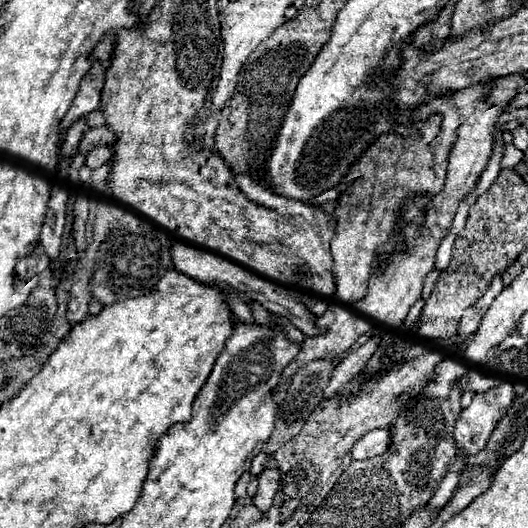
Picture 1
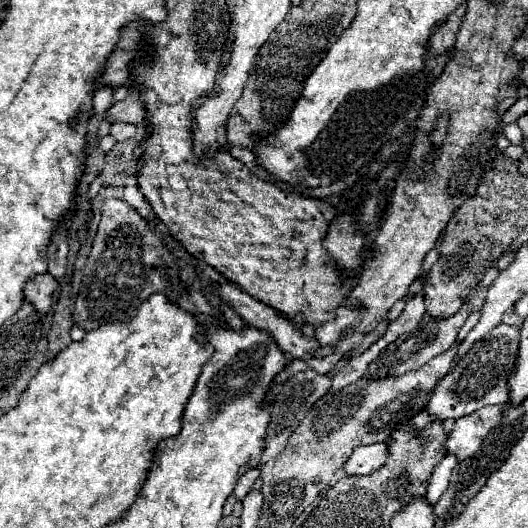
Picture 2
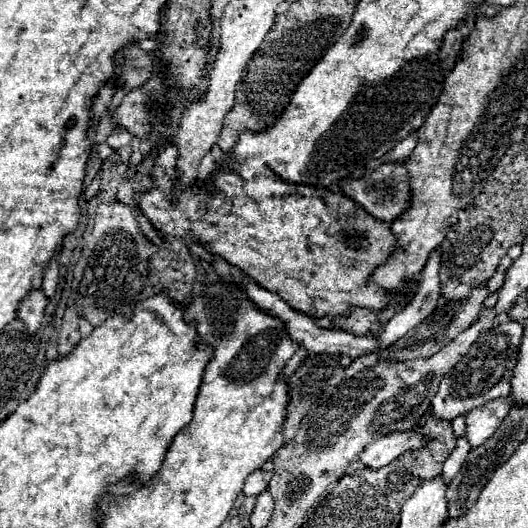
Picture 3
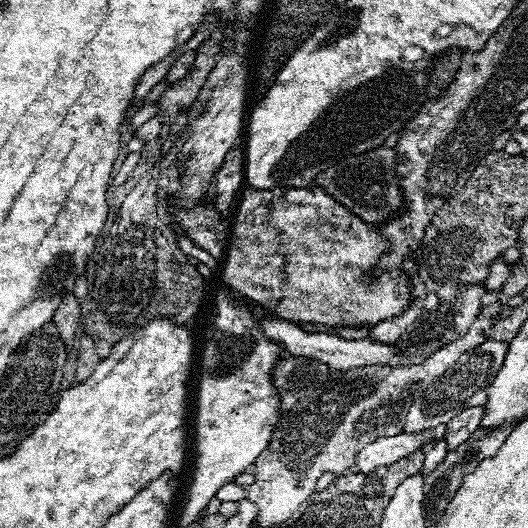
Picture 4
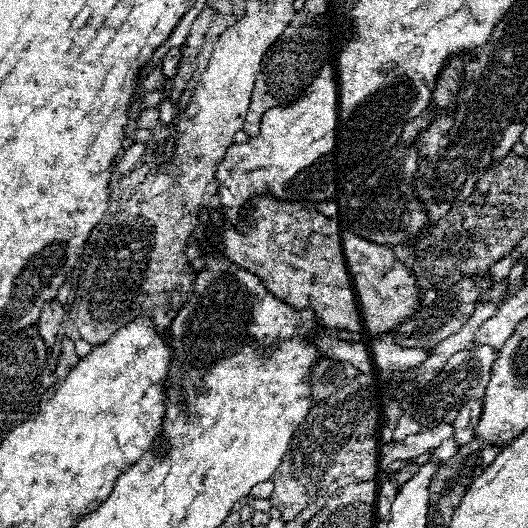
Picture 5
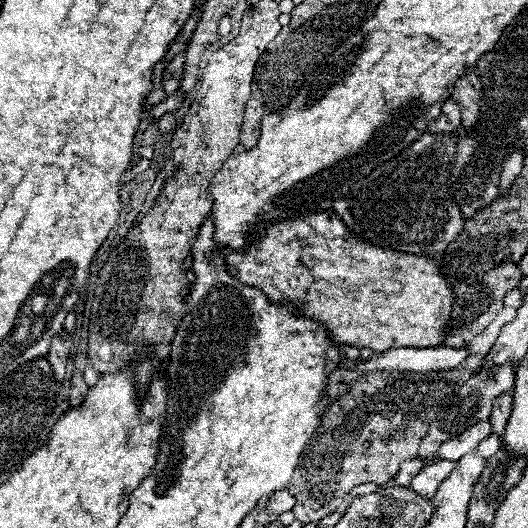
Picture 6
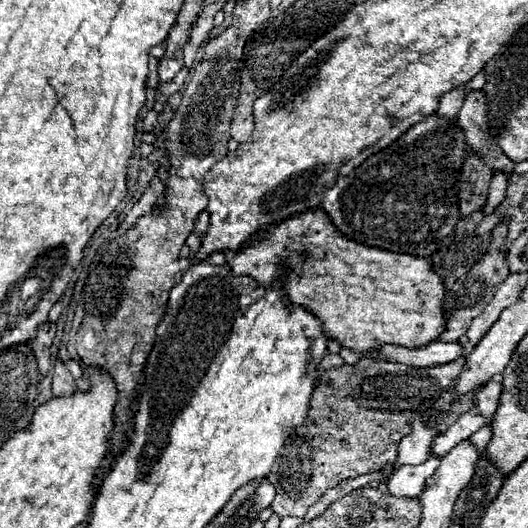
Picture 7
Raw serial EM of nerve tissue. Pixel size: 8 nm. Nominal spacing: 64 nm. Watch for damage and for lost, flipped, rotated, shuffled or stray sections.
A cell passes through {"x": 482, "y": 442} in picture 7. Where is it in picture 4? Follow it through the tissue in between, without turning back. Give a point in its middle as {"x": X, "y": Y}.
{"x": 432, "y": 460}

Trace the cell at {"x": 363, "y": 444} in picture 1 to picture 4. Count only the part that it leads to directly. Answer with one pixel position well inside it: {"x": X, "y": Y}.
{"x": 390, "y": 450}

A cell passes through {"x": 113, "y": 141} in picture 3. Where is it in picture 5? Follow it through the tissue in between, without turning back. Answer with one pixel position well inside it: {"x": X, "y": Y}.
{"x": 148, "y": 119}

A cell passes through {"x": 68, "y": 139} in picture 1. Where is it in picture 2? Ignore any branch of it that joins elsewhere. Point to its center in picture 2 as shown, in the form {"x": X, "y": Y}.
{"x": 102, "y": 101}

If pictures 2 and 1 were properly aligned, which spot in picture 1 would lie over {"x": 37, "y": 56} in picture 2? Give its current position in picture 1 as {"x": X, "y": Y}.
{"x": 18, "y": 80}

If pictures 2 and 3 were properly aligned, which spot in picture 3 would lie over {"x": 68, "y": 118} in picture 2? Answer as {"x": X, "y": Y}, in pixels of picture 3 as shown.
{"x": 59, "y": 127}

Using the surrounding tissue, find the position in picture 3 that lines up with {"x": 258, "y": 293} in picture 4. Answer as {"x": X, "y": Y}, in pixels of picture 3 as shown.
{"x": 283, "y": 289}

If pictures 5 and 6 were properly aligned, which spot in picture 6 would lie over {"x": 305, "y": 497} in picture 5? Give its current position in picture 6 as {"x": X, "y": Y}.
{"x": 320, "y": 507}

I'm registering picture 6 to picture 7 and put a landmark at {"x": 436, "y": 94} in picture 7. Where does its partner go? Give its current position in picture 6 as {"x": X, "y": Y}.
{"x": 439, "y": 96}

